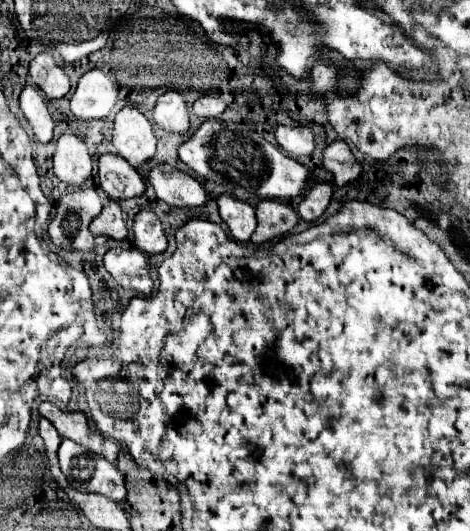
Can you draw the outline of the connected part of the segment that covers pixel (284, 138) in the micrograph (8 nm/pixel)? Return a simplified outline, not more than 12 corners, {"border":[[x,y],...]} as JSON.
{"border":[[279,126],[279,146],[291,156],[311,156],[315,138],[309,128]]}

